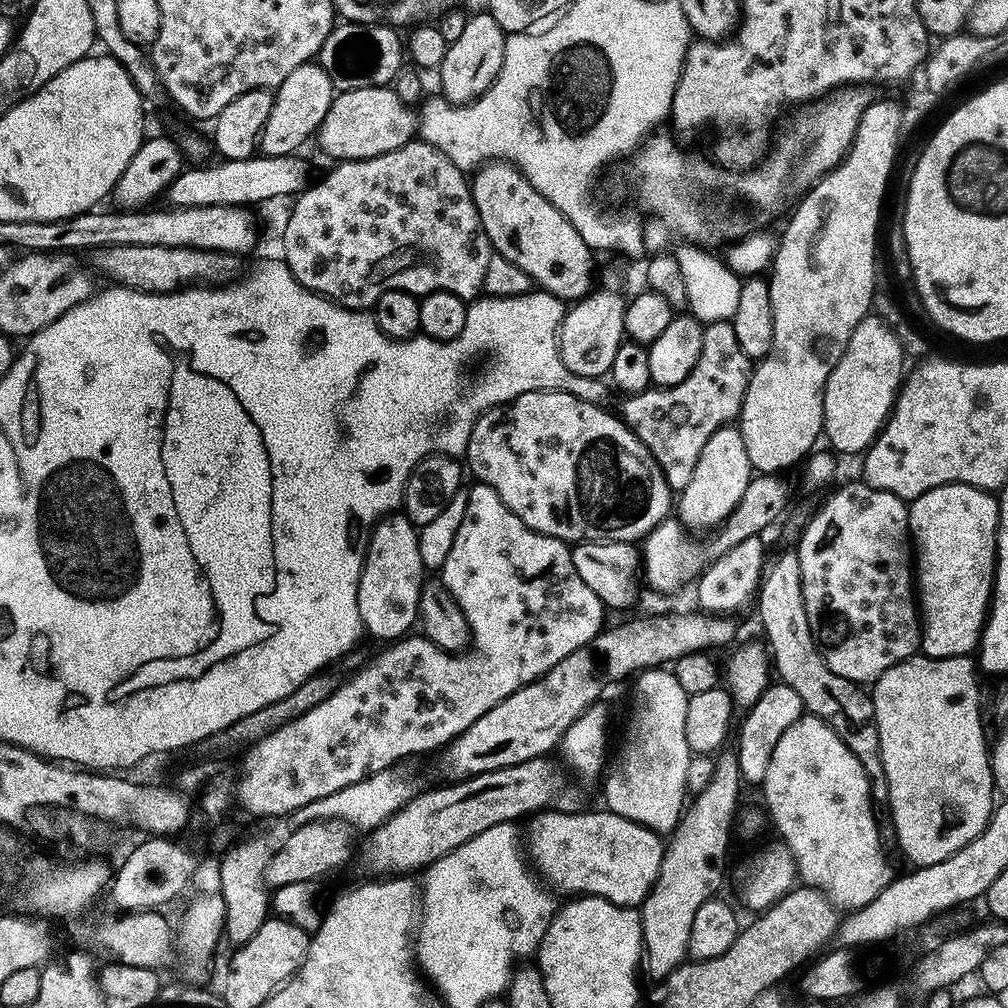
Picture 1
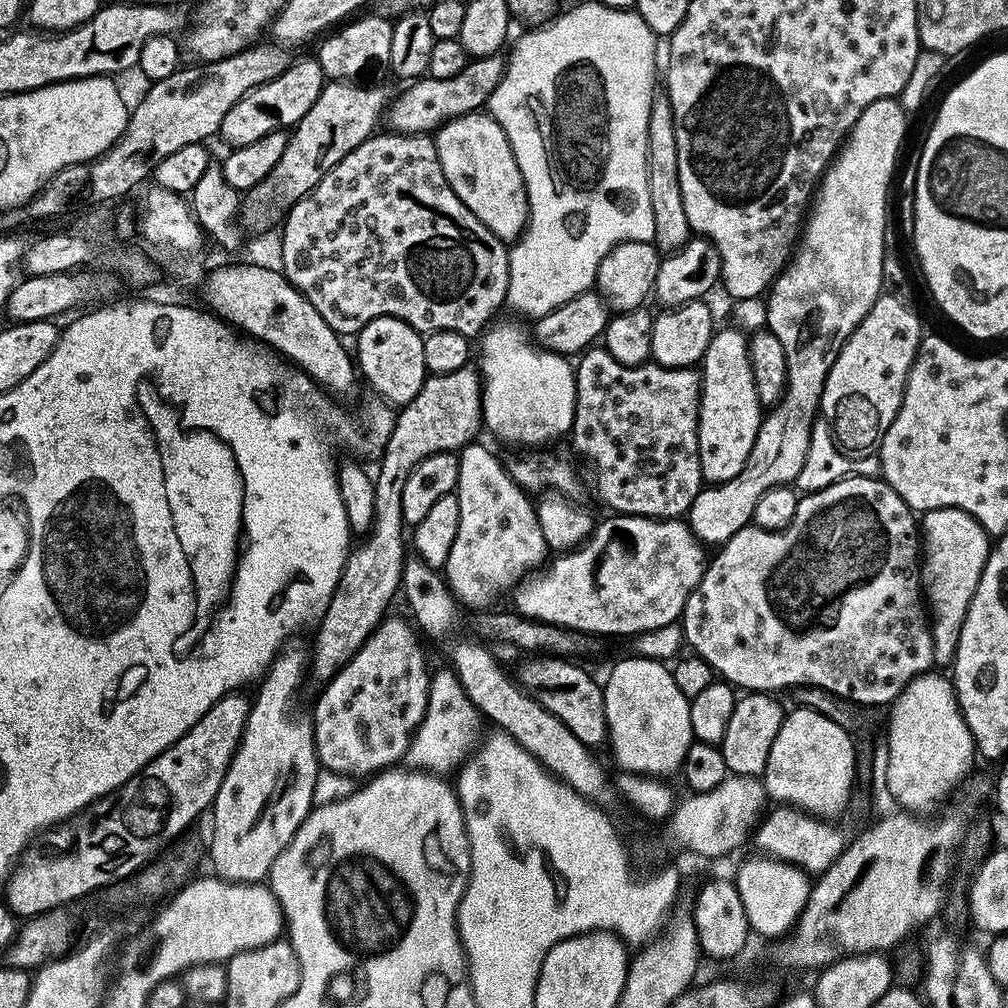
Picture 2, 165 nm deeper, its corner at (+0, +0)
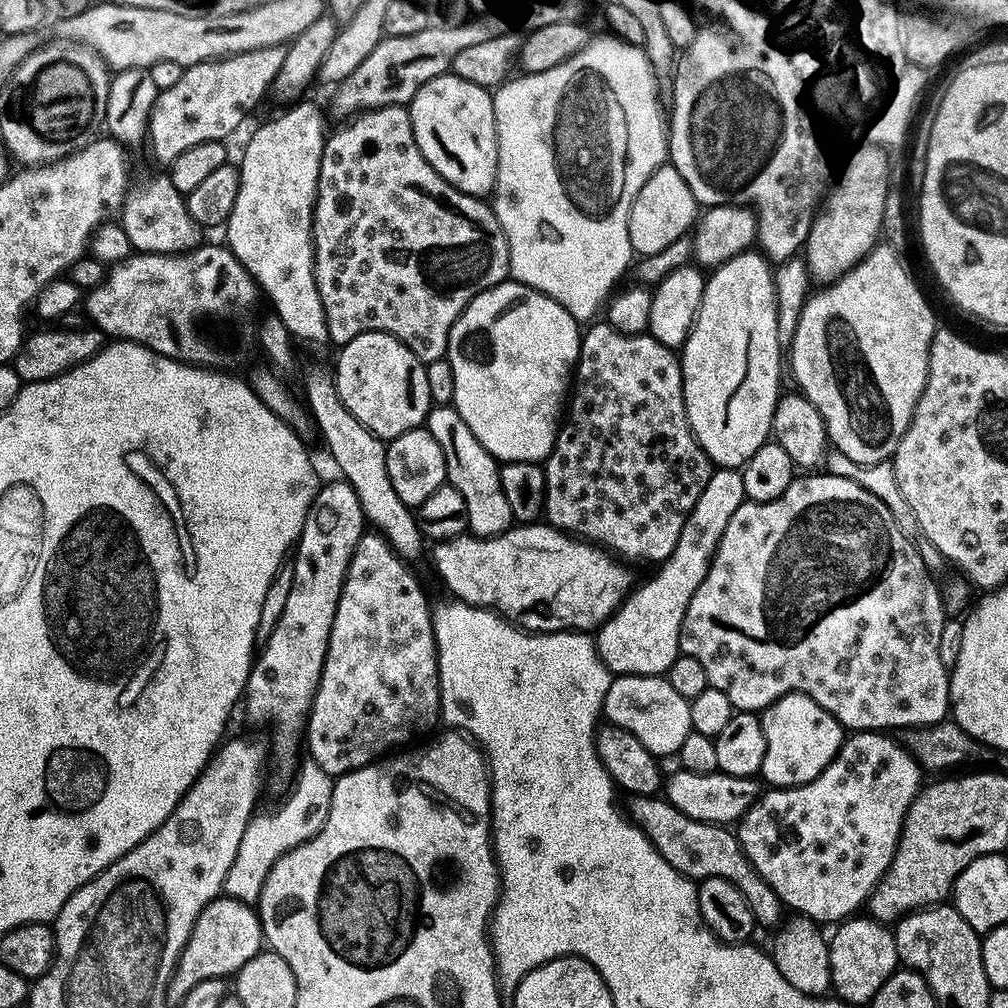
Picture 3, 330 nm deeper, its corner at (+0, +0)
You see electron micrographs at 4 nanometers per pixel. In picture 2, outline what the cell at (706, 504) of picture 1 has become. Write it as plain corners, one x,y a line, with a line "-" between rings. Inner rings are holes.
735,326
721,332
719,329
702,361
698,446
702,474
709,485
721,484
737,476
746,466
750,450
758,438
762,405
754,386
748,341
749,337

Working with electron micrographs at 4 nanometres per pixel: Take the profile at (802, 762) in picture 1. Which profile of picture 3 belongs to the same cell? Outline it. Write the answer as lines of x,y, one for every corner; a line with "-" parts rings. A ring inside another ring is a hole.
801,692
774,706
772,711
767,713
766,721
768,741
766,742
762,776
766,784
766,779
768,779
767,787
772,790
796,788
800,784
808,784
814,778
818,778
818,774
822,774
822,770
826,770
829,762
839,754
840,746
846,739
845,729
841,728
838,721
822,706
818,706
818,702
814,702
814,698

